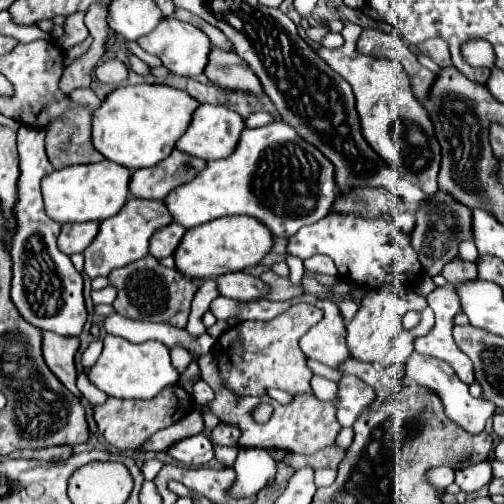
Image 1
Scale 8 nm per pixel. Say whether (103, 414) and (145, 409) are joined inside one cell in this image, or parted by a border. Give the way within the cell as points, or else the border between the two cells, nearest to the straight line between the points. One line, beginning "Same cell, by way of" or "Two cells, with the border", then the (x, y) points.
Same cell, by way of (127, 421)

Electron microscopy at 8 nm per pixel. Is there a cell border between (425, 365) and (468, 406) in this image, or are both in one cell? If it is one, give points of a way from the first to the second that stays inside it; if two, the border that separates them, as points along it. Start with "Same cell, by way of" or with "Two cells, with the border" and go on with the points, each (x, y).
Same cell, by way of (456, 398), (466, 411)

